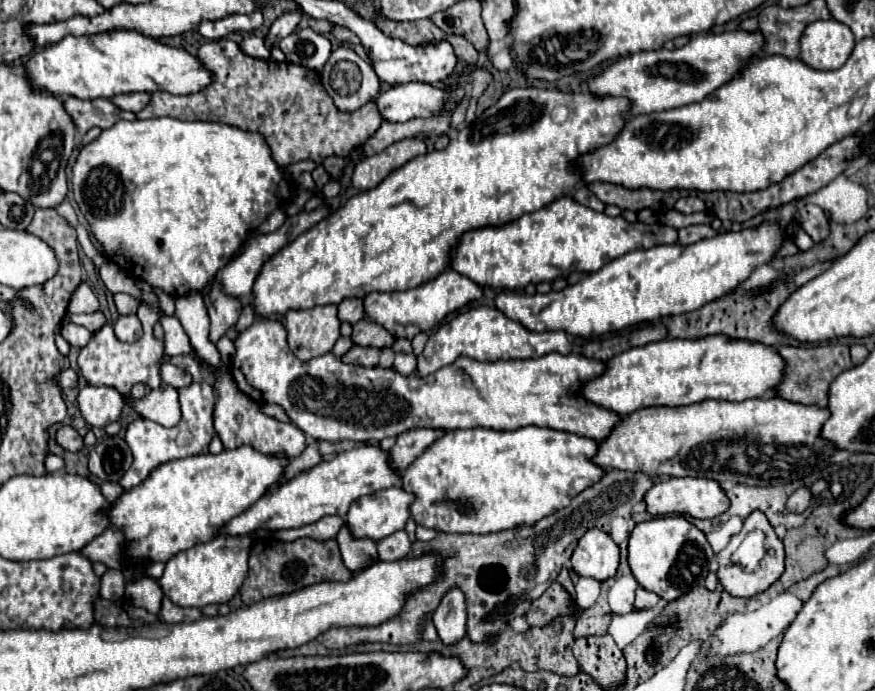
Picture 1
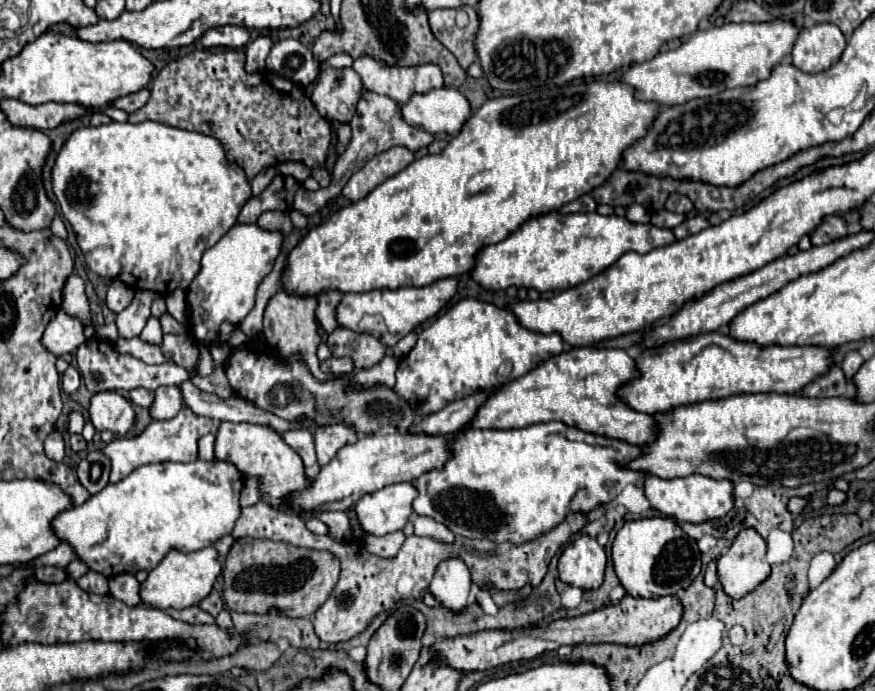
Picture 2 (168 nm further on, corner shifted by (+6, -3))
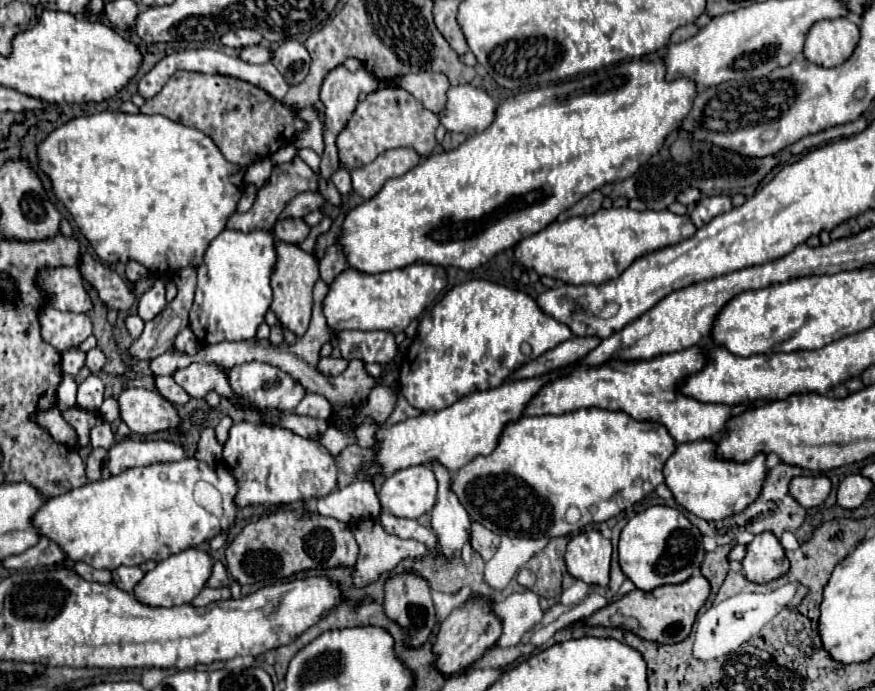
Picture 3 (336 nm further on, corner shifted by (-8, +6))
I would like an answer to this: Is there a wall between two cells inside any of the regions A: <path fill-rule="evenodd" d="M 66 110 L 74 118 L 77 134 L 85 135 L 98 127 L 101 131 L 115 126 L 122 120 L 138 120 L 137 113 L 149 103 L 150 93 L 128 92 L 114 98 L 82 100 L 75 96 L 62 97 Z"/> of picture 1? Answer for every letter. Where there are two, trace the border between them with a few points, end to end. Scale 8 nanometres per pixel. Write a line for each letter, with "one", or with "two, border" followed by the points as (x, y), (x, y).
A: two, border (109, 100), (120, 109), (131, 111), (135, 115)

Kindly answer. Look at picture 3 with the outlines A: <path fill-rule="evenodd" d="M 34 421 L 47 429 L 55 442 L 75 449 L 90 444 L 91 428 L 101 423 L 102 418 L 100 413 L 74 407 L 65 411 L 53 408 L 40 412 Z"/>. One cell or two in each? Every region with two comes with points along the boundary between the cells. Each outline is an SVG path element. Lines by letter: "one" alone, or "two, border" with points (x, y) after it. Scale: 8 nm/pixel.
A: two, border (62, 411), (62, 417), (75, 431), (77, 447)

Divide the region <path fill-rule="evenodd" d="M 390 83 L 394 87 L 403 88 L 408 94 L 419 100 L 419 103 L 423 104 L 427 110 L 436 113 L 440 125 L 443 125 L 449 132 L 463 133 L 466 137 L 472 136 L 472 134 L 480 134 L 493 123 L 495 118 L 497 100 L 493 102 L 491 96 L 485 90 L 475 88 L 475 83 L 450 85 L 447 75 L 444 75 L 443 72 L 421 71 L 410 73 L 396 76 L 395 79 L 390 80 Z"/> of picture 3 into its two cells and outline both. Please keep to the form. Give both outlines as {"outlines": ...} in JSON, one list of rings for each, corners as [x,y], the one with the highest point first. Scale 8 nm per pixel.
{"outlines":[[[[421,71],[396,76],[395,79],[390,80],[390,83],[394,87],[403,88],[433,113],[443,111],[447,99],[446,92],[450,88],[447,75],[436,71]]],[[[475,83],[450,85],[447,89],[446,105],[443,111],[439,111],[436,115],[440,120],[440,125],[443,125],[449,132],[463,133],[468,137],[472,134],[480,134],[493,123],[497,100],[493,102],[485,90],[475,88],[475,85]]]]}

